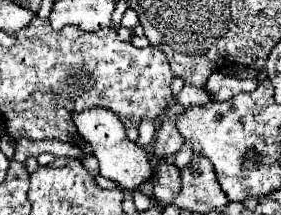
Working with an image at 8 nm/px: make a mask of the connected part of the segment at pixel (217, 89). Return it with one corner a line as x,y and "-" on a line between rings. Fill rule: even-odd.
212,73
206,81
206,91
211,99
227,101
241,92
252,92
258,84
252,79
236,79
222,73

